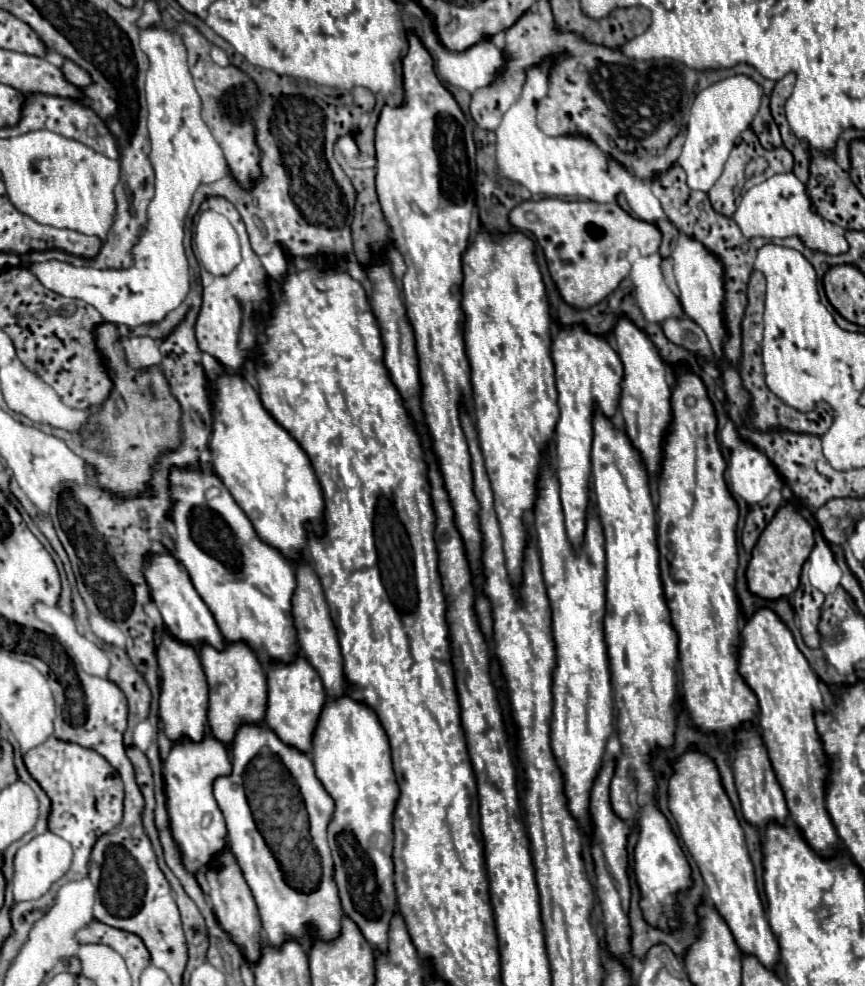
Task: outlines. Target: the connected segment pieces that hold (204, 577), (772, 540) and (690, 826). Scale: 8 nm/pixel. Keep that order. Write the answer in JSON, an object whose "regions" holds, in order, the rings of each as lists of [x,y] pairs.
{"regions":[[[[174,468],[170,474],[170,496],[172,496],[172,522],[176,528],[176,552],[174,556],[184,564],[194,580],[194,588],[202,600],[206,600],[210,612],[214,612],[214,620],[218,620],[218,628],[226,642],[230,640],[246,640],[254,652],[258,652],[258,660],[270,664],[270,660],[282,660],[282,664],[290,664],[290,656],[300,652],[296,624],[292,616],[292,596],[296,588],[296,572],[284,556],[264,544],[252,528],[252,522],[242,512],[242,508],[234,502],[228,488],[214,474],[204,474],[198,470],[178,470]]],[[[786,504],[770,520],[770,524],[766,526],[758,544],[752,550],[752,560],[746,570],[748,590],[764,600],[780,600],[792,596],[798,590],[800,570],[810,556],[812,546],[814,546],[814,530],[810,522],[800,516],[794,504]]],[[[694,750],[678,758],[674,776],[668,784],[668,806],[688,852],[702,872],[706,896],[728,924],[738,948],[746,956],[756,956],[764,968],[776,970],[780,964],[778,940],[774,932],[770,932],[770,924],[766,920],[766,912],[756,888],[754,866],[746,850],[744,832],[722,788],[720,774],[710,758]]]]}

